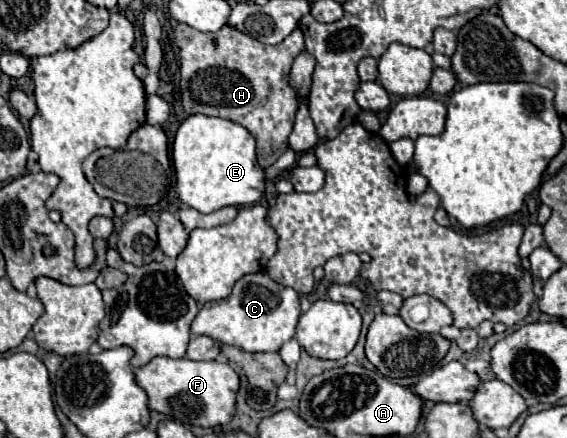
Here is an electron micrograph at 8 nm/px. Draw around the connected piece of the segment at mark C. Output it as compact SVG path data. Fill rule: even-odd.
M266 271L244 275L232 287L232 293L214 303L206 303L192 321L192 335L208 335L220 343L240 347L248 353L276 353L296 335L300 317L298 293L290 287L278 285Z

